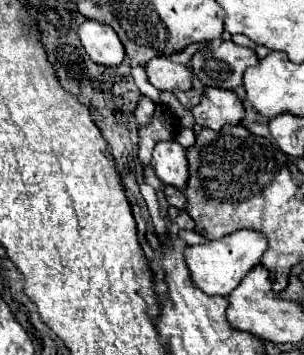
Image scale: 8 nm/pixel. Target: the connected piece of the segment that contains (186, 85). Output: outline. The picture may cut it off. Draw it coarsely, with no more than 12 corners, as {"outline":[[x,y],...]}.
{"outline":[[152,58],[148,82],[158,90],[190,90],[192,70]]}

